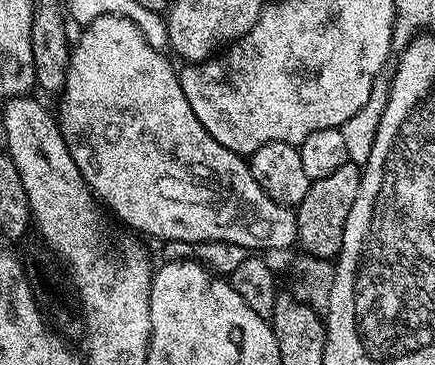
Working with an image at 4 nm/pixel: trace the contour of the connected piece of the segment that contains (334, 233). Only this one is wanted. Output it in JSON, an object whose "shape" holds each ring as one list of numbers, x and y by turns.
{"shape":[[347,162,336,169,329,177,313,180,304,197,304,201,296,208,298,220,297,246,307,255,315,255,318,259,333,260,342,250,344,241,344,225,348,221,348,213,356,202,356,193,360,193,362,167,359,164]]}

